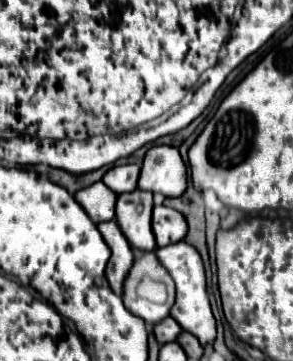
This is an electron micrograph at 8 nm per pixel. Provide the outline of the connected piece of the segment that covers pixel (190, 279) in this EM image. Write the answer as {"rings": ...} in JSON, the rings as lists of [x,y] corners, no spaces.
{"rings":[[[185,241],[161,247],[155,251],[157,259],[161,261],[161,265],[167,269],[167,273],[171,275],[171,279],[175,281],[177,287],[177,301],[171,309],[171,317],[183,327],[183,331],[189,331],[193,335],[197,335],[197,339],[201,341],[201,345],[207,345],[215,339],[217,327],[215,327],[215,317],[211,313],[211,305],[209,305],[209,297],[207,297],[207,285],[205,285],[205,269],[203,269],[203,261],[201,255],[197,253],[195,247],[191,247]]]}

